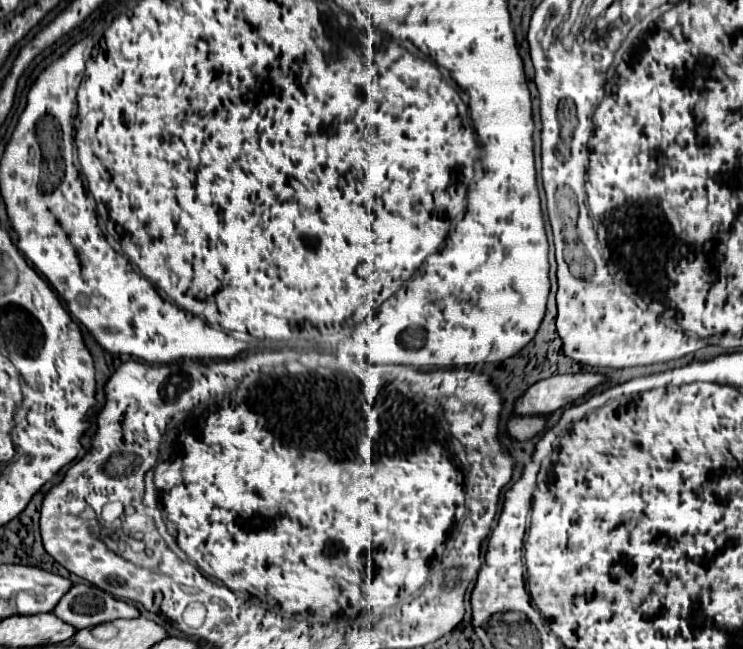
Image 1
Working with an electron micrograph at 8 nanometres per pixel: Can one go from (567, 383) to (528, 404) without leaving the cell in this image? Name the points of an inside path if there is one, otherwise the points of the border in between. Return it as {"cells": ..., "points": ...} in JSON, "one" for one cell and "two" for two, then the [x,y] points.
{"cells":"one","points":[[548,398]]}

